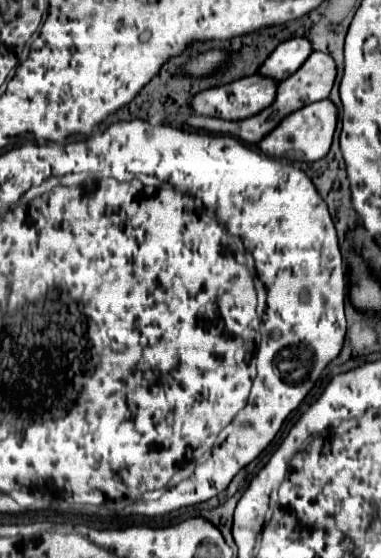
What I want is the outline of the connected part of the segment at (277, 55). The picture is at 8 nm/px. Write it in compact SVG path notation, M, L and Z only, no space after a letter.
M289 39L281 43L269 57L267 61L259 67L259 75L271 77L273 81L283 81L291 73L295 73L303 61L311 55L311 45L307 39Z

